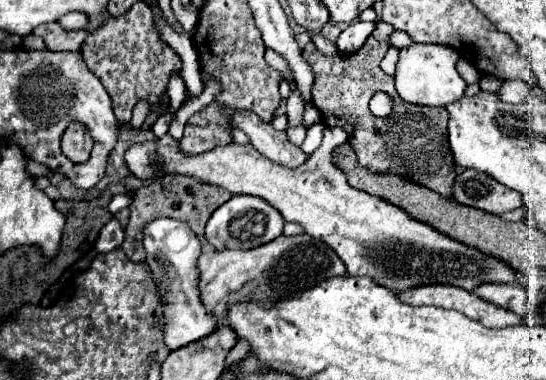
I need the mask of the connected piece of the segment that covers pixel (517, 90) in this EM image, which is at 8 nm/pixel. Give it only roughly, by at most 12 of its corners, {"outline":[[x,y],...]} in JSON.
{"outline":[[504,80],[498,96],[518,104],[530,94],[522,80]]}

